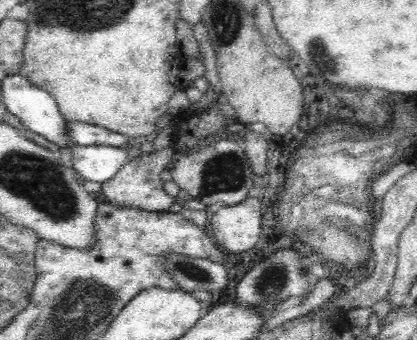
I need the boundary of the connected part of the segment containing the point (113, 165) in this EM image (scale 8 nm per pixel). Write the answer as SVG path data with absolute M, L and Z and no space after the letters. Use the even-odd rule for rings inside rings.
M71 145L73 169L86 181L105 183L128 160L126 147L112 145Z

